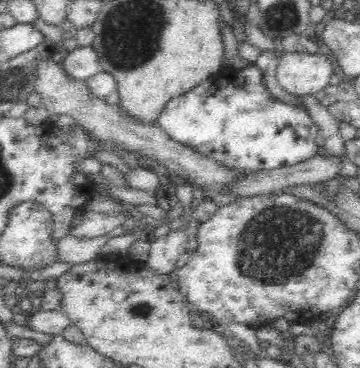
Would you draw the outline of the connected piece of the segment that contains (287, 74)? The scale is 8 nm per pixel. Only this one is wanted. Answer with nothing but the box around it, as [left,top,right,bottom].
[277,47,335,94]

